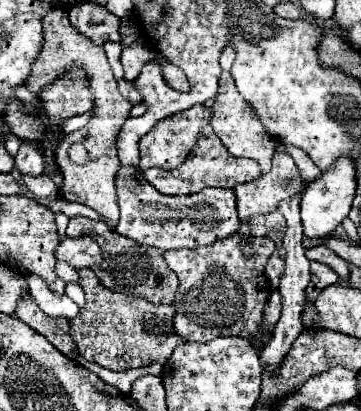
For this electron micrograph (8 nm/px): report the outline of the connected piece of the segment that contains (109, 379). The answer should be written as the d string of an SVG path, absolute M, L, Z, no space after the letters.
M78 356L76 360L78 360L78 364L82 364L84 368L88 368L90 372L98 374L98 376L100 376L100 378L102 378L106 384L110 384L110 386L116 386L116 388L118 388L122 394L128 394L128 390L130 390L132 382L134 382L134 380L138 380L140 376L146 376L146 374L160 376L160 372L162 372L162 364L150 364L148 368L138 368L138 370L112 372L112 370L106 370L106 368L102 368L102 366L98 366L98 364L92 364L92 362L84 360L82 356Z

